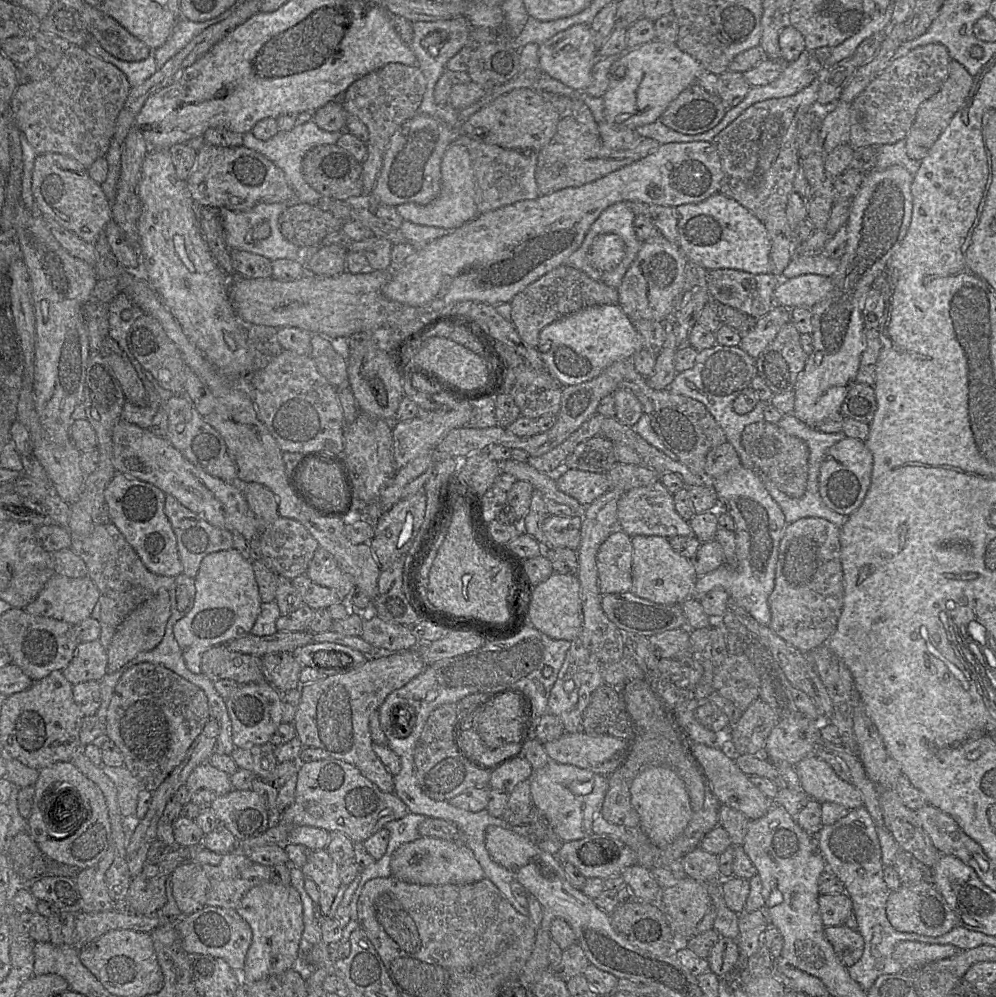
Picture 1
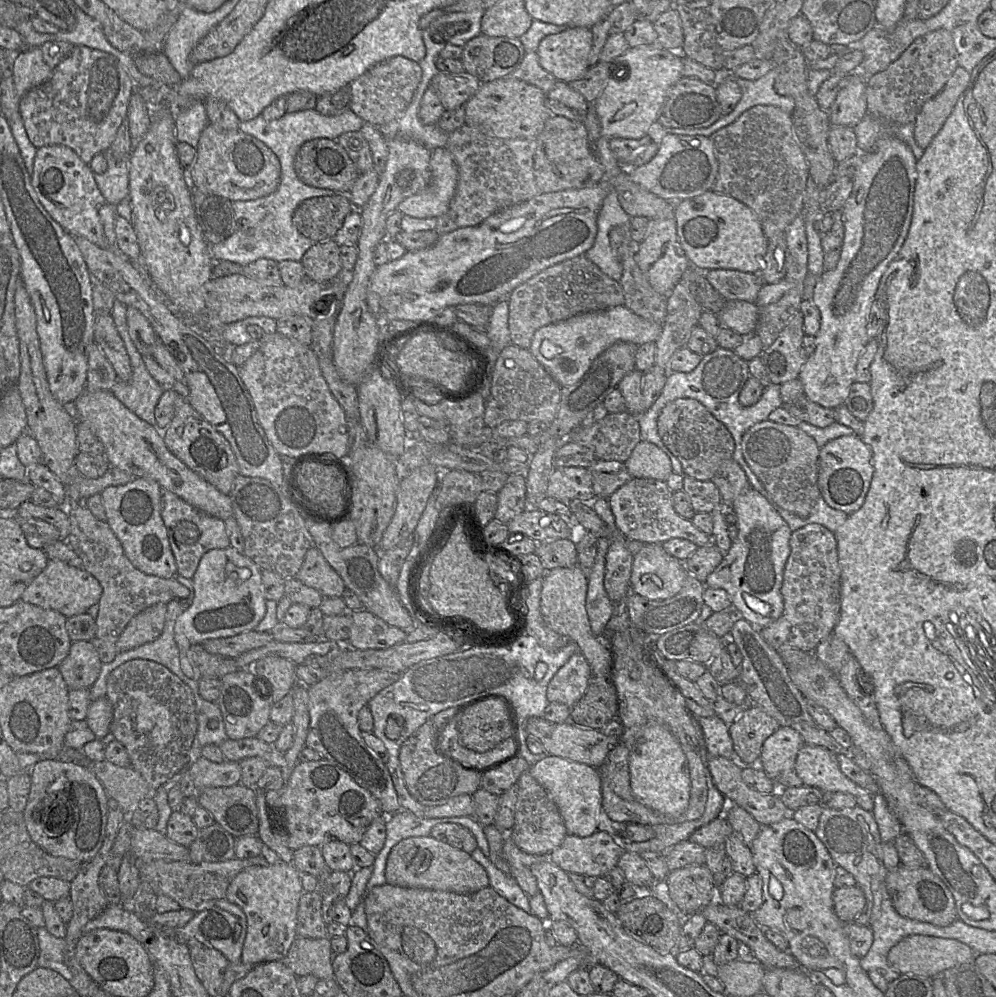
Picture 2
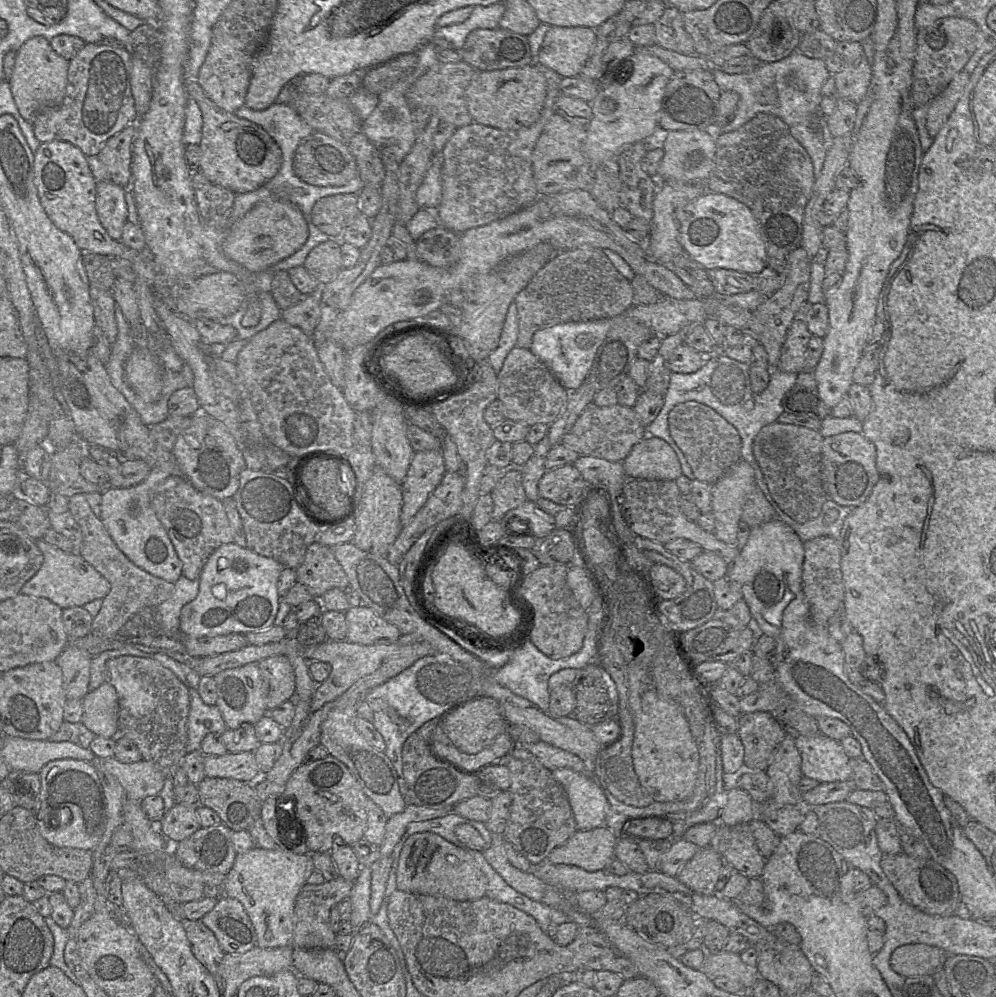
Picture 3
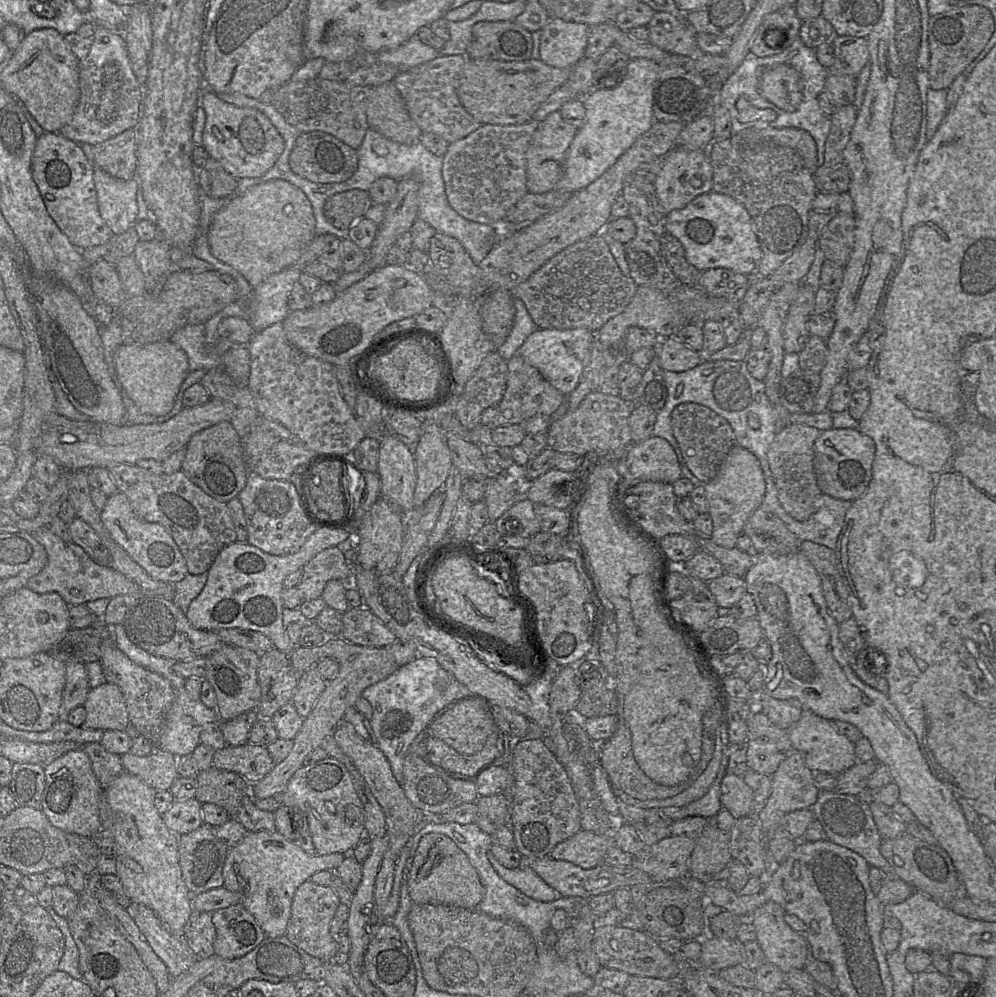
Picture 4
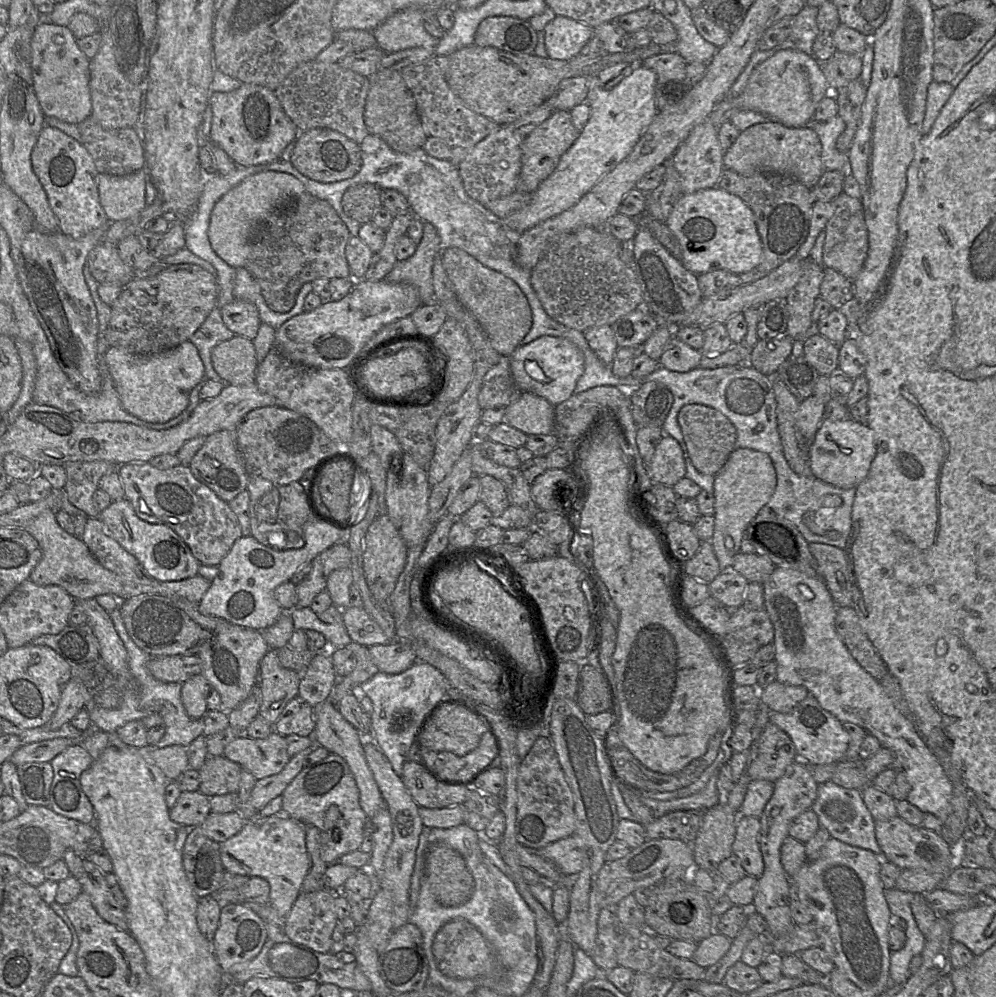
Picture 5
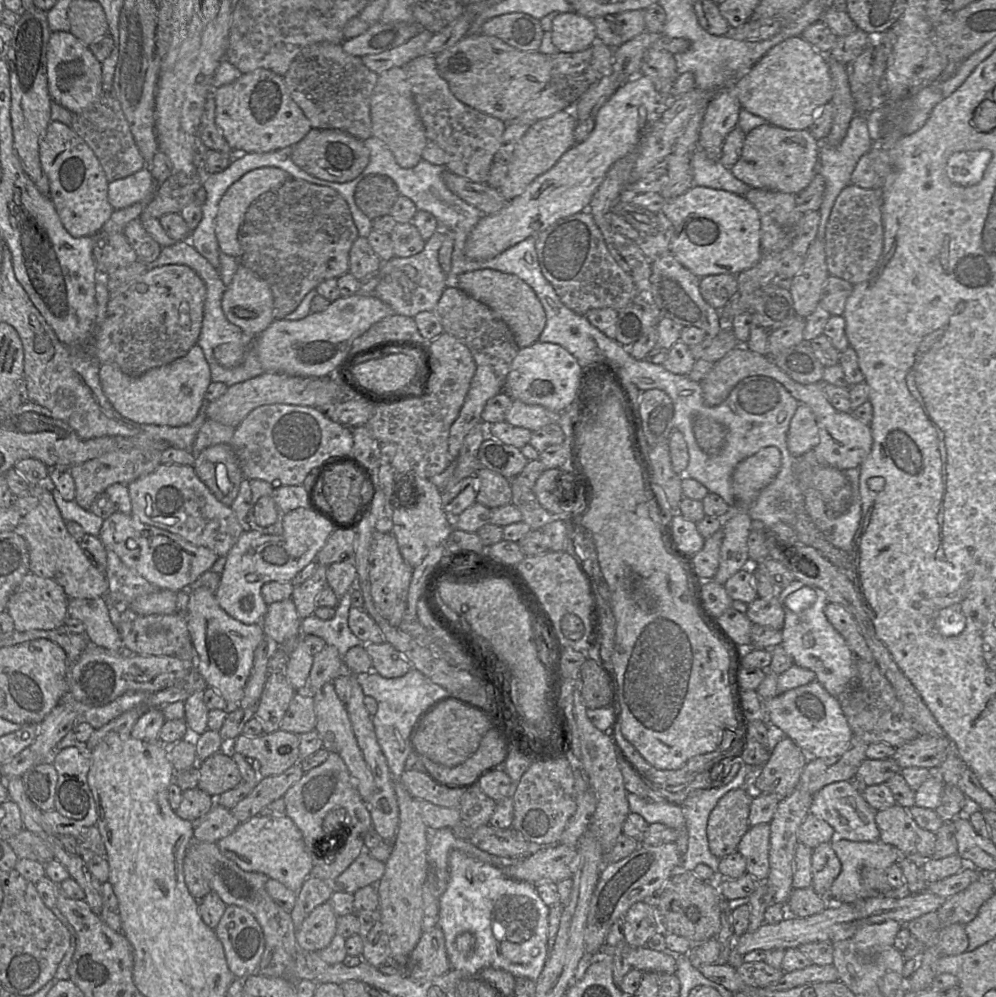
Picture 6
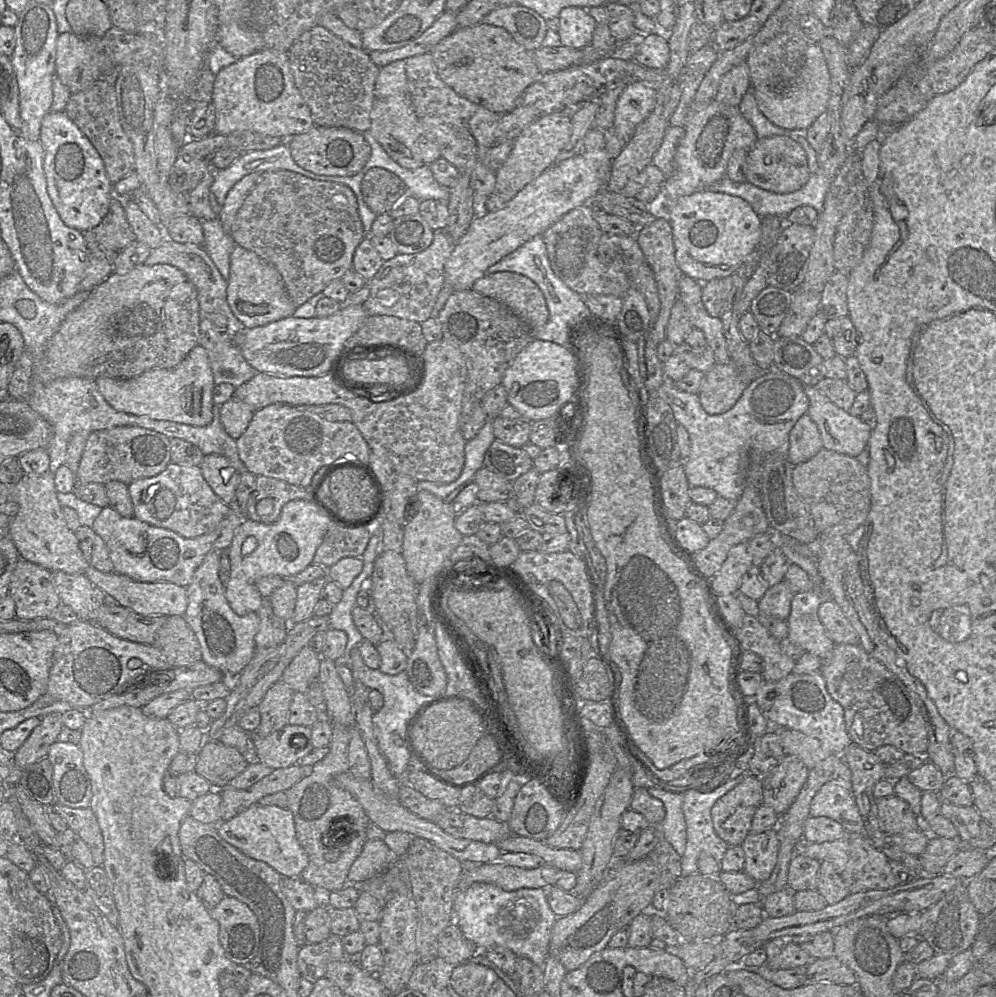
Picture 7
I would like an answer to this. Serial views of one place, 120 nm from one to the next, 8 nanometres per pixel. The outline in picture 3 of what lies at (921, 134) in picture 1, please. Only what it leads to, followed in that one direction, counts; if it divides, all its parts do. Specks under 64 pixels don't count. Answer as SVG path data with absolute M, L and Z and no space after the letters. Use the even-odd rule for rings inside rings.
M966 71L959 72L944 91L929 103L926 114L926 128L932 138L937 136L947 122L969 82L970 75Z

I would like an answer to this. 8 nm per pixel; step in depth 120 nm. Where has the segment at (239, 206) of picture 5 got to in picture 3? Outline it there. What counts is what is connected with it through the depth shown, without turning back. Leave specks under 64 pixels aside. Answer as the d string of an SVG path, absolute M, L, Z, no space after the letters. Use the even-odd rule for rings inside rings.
M280 200L264 201L230 224L222 250L233 262L257 273L293 255L304 245L308 235L307 221L296 205Z

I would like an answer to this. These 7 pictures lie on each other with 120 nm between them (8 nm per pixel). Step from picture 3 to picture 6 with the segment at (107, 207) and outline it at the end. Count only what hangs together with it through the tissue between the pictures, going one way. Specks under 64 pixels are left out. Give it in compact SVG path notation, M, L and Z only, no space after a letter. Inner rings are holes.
M149 165L121 179L108 182L107 197L114 210L149 198L156 188Z

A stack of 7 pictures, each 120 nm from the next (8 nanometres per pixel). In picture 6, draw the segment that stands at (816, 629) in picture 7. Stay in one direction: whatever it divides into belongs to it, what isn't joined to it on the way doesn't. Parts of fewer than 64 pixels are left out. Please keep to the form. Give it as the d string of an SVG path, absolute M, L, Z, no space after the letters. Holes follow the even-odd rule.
M794 580L778 592L778 599L784 610L781 646L793 659L794 665L813 671L816 681L830 695L836 698L841 696L856 678L857 658L826 618L826 593L815 586Z

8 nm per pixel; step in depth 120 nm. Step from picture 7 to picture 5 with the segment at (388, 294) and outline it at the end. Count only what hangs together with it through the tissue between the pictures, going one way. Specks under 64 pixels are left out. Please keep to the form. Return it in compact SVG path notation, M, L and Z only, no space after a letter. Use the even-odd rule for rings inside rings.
M429 222L423 224L423 236L415 253L406 260L396 261L383 280L392 283L414 285L423 304L434 301L432 269L435 258L440 255L441 239L436 228Z

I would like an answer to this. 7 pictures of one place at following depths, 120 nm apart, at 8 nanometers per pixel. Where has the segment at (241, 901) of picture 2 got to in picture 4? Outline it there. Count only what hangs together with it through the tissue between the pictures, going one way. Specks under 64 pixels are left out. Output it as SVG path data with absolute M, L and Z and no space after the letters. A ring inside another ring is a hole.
M276 831L248 832L242 841L230 848L223 867L223 886L240 894L241 903L253 915L265 935L286 935L296 889L321 870L337 869L345 854L307 854L300 846Z

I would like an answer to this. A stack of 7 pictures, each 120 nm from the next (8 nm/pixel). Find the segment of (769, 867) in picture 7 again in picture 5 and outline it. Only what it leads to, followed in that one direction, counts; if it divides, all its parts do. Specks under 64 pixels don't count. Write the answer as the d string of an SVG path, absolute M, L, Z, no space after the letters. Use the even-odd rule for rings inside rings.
M742 816L739 818L732 852L738 857L746 875L759 879L764 872L763 855L760 849L759 818Z

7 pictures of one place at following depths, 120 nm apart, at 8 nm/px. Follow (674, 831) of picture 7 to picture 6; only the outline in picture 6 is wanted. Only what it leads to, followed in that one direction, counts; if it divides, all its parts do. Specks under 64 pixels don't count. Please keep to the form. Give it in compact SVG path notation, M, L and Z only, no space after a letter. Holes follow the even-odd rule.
M627 793L626 799L629 811L640 815L648 825L661 823L678 832L675 844L683 861L687 851L688 834L681 806L666 800L659 802L645 800L632 793Z

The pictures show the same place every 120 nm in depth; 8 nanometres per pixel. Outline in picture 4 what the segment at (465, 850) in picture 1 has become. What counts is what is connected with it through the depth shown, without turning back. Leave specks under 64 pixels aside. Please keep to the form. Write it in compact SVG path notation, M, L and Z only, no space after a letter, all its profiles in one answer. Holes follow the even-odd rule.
M429 833L420 839L406 883L412 901L417 904L441 904L474 909L485 895L478 872L467 855L452 839L440 833Z

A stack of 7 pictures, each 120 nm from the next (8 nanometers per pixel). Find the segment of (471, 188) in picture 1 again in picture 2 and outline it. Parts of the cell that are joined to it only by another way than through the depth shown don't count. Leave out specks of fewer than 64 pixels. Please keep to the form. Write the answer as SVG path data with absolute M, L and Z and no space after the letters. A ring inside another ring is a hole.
M446 147L431 153L430 180L426 188L403 200L397 207L413 218L437 218L449 209L458 183L459 171Z

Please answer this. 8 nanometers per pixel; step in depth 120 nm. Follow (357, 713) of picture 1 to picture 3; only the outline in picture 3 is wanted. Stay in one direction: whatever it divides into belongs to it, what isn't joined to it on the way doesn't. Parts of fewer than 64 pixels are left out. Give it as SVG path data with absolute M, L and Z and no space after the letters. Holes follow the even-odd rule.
M360 679L343 693L337 700L337 706L329 712L321 725L320 745L329 755L347 766L366 796L382 809L387 818L390 818L402 812L407 802L400 793L398 776L389 758L384 752L371 746L356 729L357 707L360 702L365 701L368 691L368 681Z

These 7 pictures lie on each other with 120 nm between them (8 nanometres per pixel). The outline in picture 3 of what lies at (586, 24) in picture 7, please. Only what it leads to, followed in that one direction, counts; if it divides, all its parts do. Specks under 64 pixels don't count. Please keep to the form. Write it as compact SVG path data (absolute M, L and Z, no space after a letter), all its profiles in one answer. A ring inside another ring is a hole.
M551 26L541 44L537 62L562 78L578 76L596 40L597 34L592 28Z

